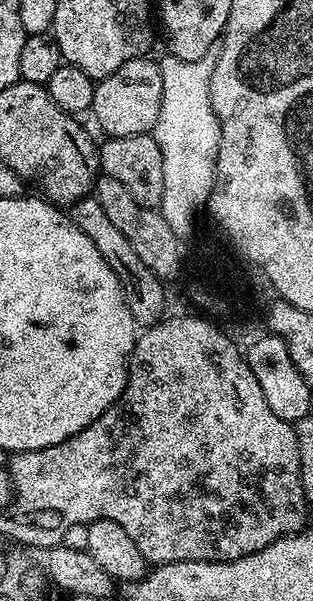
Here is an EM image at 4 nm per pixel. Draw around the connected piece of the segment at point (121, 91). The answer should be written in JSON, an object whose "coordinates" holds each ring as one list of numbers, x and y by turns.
{"coordinates":[[141,58,118,66,114,74,97,83,90,112,96,115,105,137,143,136,155,129,161,106,162,74,159,63,152,58]]}

